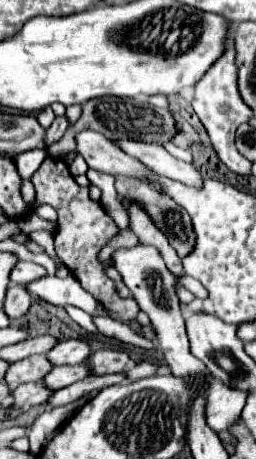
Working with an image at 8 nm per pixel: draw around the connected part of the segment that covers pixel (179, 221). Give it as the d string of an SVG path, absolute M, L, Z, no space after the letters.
M116 176L116 190L124 200L140 204L140 208L152 218L164 236L168 236L168 242L180 258L184 258L184 254L194 248L196 238L192 232L190 216L170 196L164 196L162 192L152 190L148 184L128 176Z

